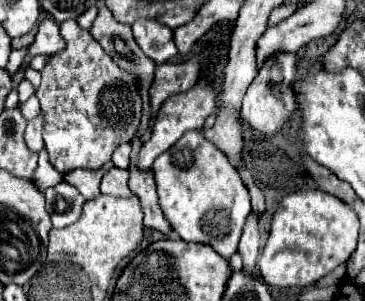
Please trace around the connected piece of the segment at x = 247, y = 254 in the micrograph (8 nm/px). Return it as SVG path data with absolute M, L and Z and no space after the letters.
M250 215L238 245L238 253L242 255L244 261L244 273L252 275L256 269L256 259L258 259L258 251L260 251L260 235L258 235L258 219L256 215Z

